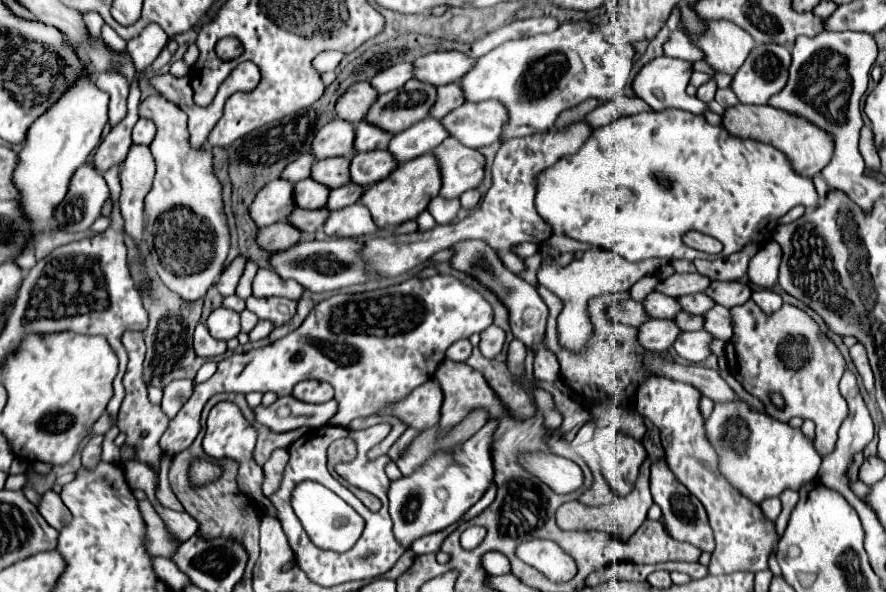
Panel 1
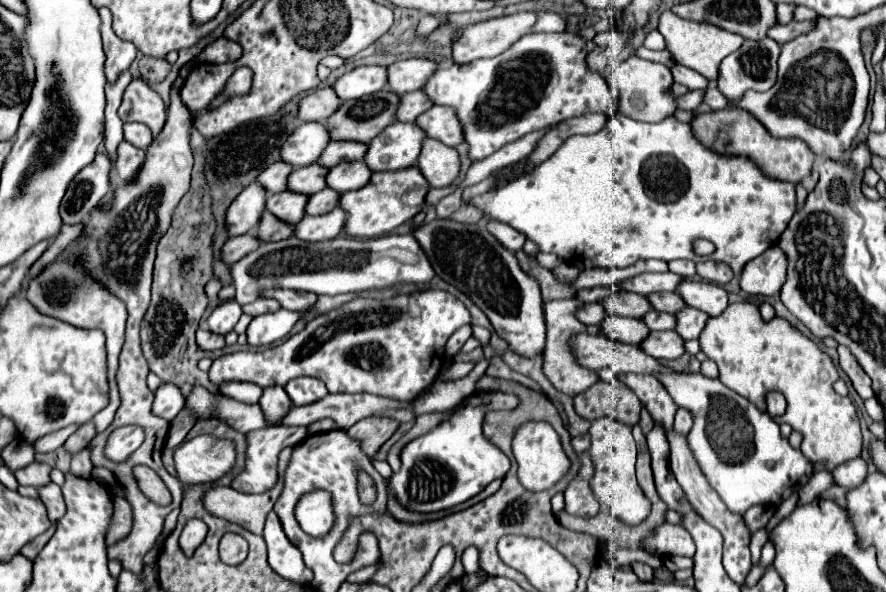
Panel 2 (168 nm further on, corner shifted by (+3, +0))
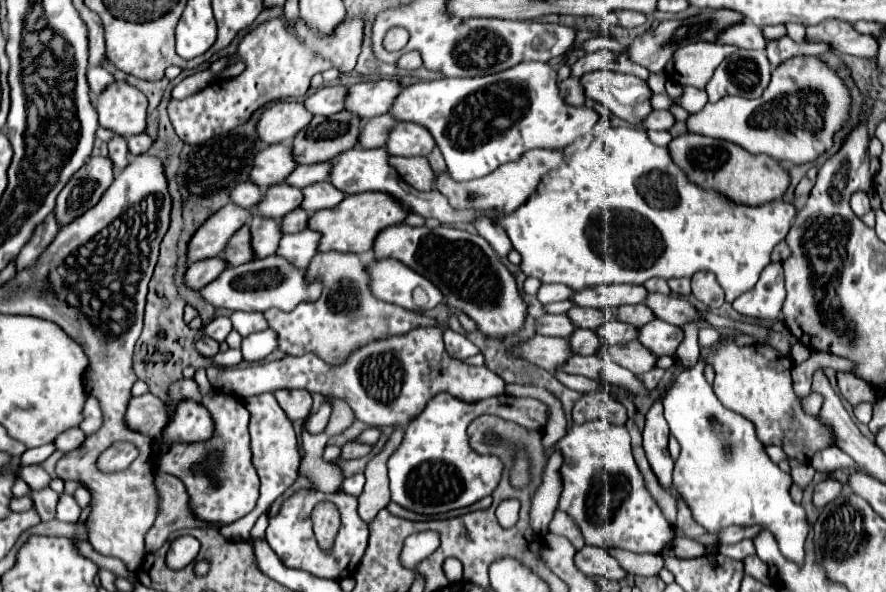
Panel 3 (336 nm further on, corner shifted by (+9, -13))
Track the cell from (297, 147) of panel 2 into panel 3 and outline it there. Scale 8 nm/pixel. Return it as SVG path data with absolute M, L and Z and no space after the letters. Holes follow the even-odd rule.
M270 145L254 157L250 171L250 181L260 189L282 183L294 169L294 159L290 157L290 145Z

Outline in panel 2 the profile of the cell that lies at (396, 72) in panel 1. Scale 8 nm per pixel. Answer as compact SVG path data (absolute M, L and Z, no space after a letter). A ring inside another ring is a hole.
M360 66L360 68L354 68L352 72L344 74L342 78L338 78L332 88L336 90L336 94L342 100L350 100L350 98L376 94L386 84L388 84L386 66Z

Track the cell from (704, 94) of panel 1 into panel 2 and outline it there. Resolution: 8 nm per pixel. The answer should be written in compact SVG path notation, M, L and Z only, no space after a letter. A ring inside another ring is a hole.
M692 90L684 96L678 96L676 102L678 102L678 108L682 110L696 110L702 104L702 100L704 100L704 90Z

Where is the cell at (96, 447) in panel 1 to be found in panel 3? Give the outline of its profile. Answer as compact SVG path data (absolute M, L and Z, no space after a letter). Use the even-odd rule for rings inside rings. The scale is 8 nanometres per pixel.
M72 427L72 429L62 431L62 433L54 439L54 445L56 445L56 449L60 449L62 453L68 453L70 449L76 449L78 445L82 445L84 437L86 437L86 435L82 433L82 429Z

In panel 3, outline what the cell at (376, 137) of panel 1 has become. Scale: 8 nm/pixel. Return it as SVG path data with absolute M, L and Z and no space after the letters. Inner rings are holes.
M318 163L318 165L296 167L284 179L284 183L292 185L292 187L298 187L298 189L304 189L306 185L312 185L312 183L318 183L318 181L324 181L324 179L326 179L326 163Z

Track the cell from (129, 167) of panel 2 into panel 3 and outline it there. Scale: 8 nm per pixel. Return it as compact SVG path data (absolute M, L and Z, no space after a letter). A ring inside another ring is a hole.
M116 135L108 141L108 151L110 151L110 159L114 163L116 171L122 171L128 165L128 147L126 147L126 139L122 135Z

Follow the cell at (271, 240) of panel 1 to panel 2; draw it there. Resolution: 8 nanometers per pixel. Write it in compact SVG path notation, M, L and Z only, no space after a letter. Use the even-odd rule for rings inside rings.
M242 234L242 236L234 236L230 238L224 248L222 248L222 256L228 264L234 264L236 260L248 256L250 252L254 252L260 246L260 238L254 234Z

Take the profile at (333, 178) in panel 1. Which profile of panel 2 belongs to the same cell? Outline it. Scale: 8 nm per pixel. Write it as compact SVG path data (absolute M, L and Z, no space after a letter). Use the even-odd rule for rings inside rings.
M310 164L308 168L296 168L290 178L288 178L288 188L300 194L316 194L326 188L326 176L328 176L326 166L320 164Z

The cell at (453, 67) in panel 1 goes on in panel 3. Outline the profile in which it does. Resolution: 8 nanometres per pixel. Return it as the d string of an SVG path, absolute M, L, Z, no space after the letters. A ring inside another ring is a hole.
M380 79L380 81L364 81L348 87L344 109L348 113L358 115L360 119L372 119L384 115L390 107L390 101L402 91L398 81Z

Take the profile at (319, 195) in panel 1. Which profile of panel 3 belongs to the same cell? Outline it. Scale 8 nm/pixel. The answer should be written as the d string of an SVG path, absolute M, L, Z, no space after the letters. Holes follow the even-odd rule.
M254 217L250 233L252 233L250 243L252 243L254 261L276 253L278 241L282 237L282 233L278 233L278 221L270 221L268 217Z

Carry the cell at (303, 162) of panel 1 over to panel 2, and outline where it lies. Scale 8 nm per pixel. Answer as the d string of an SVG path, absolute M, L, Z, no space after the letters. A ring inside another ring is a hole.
M276 162L272 166L268 166L262 174L260 174L260 180L258 184L262 184L268 194L270 192L282 192L288 188L288 174L292 172L294 168L288 164L288 162Z

